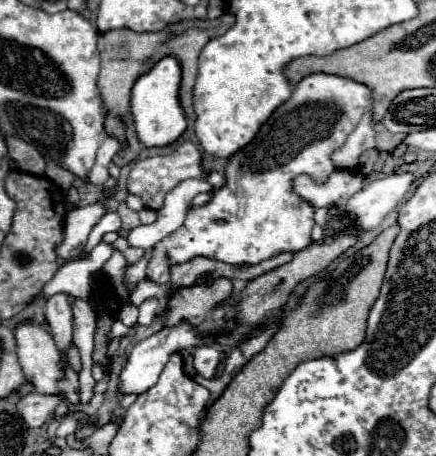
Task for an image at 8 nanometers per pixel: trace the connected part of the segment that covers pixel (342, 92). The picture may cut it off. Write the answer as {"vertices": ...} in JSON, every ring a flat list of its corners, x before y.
{"vertices":[[308,74,276,112,262,124,256,138,230,156,226,186,200,208,190,208,184,226,156,244,146,276,156,284,170,282,170,266,196,256,212,256,228,264,258,264,276,252,300,252,312,244,314,206,294,192,294,178,308,174,316,184,336,172,332,154,342,148,358,120,372,104,372,90,356,80,334,74]]}

